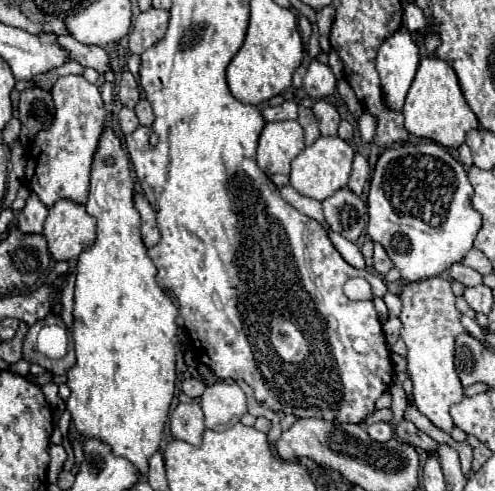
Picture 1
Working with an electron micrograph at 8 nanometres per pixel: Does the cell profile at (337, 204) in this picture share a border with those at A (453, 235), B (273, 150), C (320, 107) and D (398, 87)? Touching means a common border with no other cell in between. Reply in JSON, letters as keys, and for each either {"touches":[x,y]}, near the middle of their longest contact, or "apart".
{"A":{"touches":[366,219]},"B":"apart","C":"apart","D":"apart"}

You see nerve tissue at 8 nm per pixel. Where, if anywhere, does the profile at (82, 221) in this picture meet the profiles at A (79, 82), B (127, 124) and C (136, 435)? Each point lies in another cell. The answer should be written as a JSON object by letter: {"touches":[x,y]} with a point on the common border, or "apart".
{"A":{"touches":[67,199]},"B":"apart","C":{"touches":[95,232]}}

